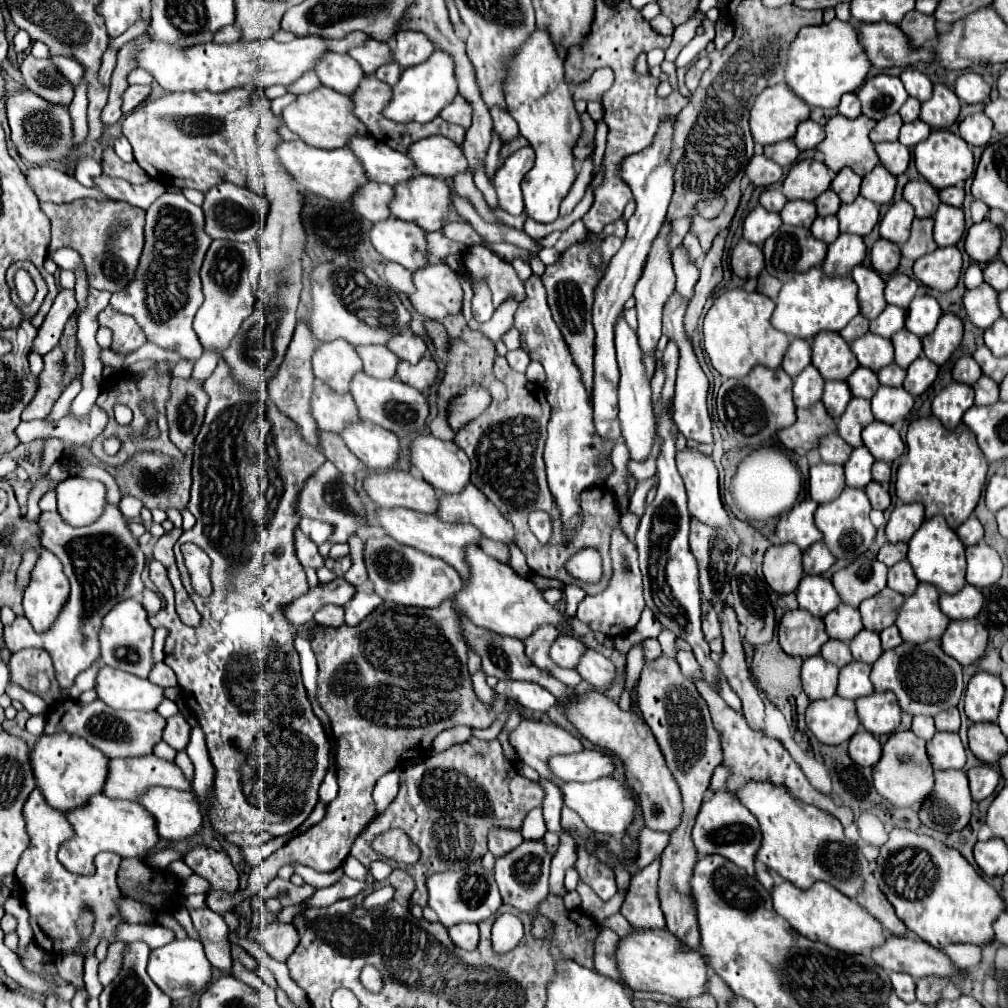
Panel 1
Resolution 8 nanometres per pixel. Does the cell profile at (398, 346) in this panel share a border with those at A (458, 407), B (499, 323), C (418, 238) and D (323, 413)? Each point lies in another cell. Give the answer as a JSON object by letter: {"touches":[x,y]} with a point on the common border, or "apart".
{"A":"apart","B":"apart","C":"apart","D":"apart"}

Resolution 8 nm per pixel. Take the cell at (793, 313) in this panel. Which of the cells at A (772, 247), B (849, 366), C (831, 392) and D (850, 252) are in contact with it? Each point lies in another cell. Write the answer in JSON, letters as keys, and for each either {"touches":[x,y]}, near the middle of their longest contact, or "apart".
{"A":{"touches":[802,272]},"B":{"touches":[824,330]},"C":"apart","D":{"touches":[830,275]}}

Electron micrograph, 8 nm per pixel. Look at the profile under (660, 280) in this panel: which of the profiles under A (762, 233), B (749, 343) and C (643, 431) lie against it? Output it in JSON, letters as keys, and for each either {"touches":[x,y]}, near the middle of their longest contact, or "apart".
{"A":"apart","B":"apart","C":{"touches":[641,355]}}

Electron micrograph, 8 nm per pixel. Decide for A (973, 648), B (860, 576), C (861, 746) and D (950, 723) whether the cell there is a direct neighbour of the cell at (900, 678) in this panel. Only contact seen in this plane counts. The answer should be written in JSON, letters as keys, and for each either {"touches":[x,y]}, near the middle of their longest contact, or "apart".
{"A":{"touches":[950,655]},"B":"apart","C":"apart","D":{"touches":[943,710]}}

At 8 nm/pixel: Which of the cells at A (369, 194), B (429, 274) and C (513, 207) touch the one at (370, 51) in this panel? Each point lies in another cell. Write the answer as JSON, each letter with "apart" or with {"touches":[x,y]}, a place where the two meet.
{"A":"apart","B":"apart","C":"apart"}

